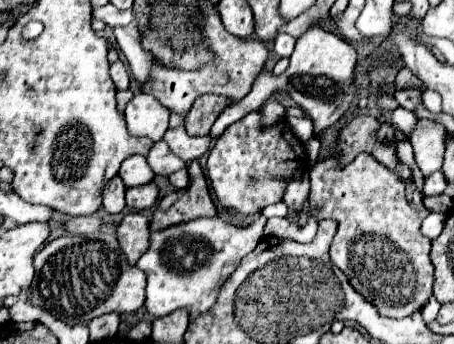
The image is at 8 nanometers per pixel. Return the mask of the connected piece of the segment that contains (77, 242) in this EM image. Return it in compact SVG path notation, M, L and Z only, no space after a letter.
M100 232L96 238L86 236L62 236L48 242L38 254L34 254L34 280L32 280L32 304L52 312L58 320L74 326L74 324L88 324L90 320L116 312L116 314L130 314L144 306L144 286L146 274L136 266L126 262L118 240L112 232Z

